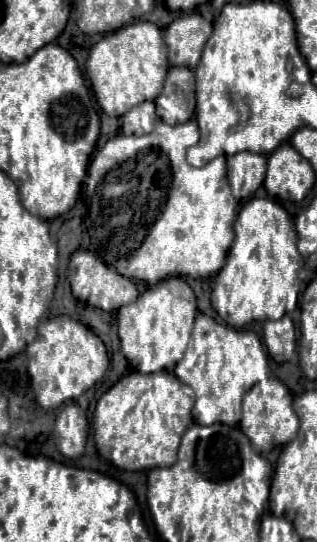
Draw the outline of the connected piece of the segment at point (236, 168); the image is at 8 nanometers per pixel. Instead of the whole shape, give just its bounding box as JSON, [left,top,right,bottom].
[227,152,267,200]

